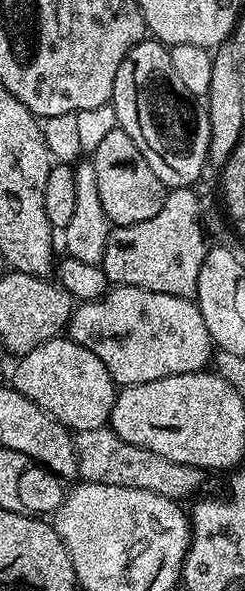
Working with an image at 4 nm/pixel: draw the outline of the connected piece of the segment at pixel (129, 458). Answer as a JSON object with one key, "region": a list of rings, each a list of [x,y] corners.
{"region":[[[107,426],[81,430],[74,435],[75,455],[79,461],[78,477],[84,482],[97,484],[117,484],[121,488],[141,488],[149,492],[157,492],[166,498],[184,500],[205,478],[204,471],[195,466],[177,464],[173,460],[165,460],[157,456],[157,452],[149,452],[145,448],[137,448],[121,436],[114,434]]]}

